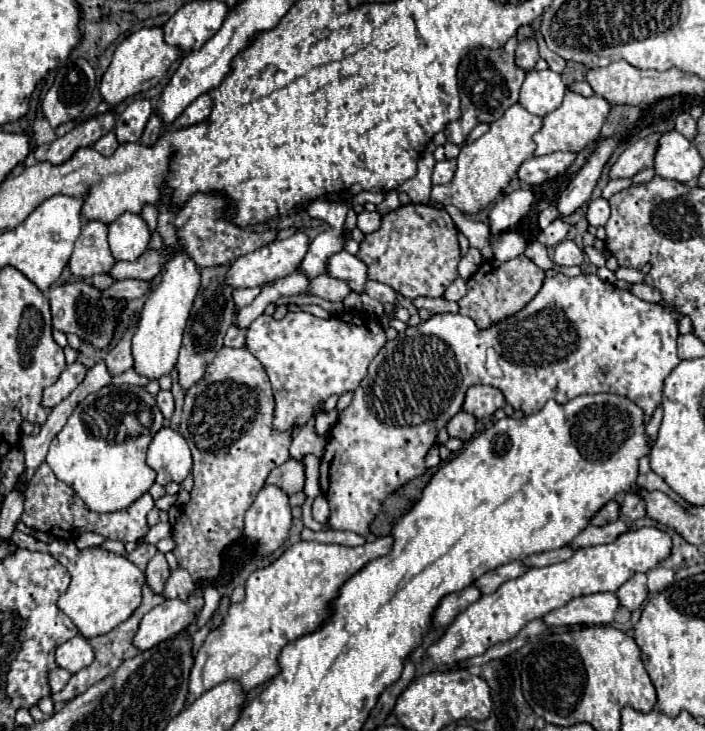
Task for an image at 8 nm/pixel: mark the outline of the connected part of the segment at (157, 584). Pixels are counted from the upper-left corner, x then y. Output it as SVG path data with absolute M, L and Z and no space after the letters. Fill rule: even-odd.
M158 551L146 567L146 583L152 591L156 591L156 595L164 595L164 583L168 581L168 575L170 575L170 569L168 569L166 557L164 553Z

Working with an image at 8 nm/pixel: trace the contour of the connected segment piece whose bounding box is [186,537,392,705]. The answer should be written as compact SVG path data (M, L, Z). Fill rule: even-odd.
M380 537L362 547L298 541L274 563L264 569L256 569L246 581L246 599L228 607L222 623L208 633L196 653L186 703L194 703L202 693L224 681L236 681L244 693L250 693L258 685L278 675L280 669L276 657L282 647L318 629L328 617L328 605L338 595L340 585L372 559L386 555L390 547L392 537Z

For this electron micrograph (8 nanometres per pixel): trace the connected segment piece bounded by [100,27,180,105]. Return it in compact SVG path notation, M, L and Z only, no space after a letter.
M144 27L136 33L132 33L116 47L112 63L100 81L100 93L102 93L104 101L110 105L116 105L116 103L124 101L126 97L138 95L144 89L144 83L146 83L146 89L150 85L156 85L178 57L180 57L180 49L172 47L164 41L162 27Z

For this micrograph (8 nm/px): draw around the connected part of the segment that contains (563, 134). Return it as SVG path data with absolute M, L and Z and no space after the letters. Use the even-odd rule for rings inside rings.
M566 91L562 105L544 117L542 129L534 135L534 141L536 141L534 155L548 155L554 151L576 151L578 153L580 149L584 149L588 143L592 143L598 137L608 111L610 111L610 103L598 95L582 97L574 91Z

